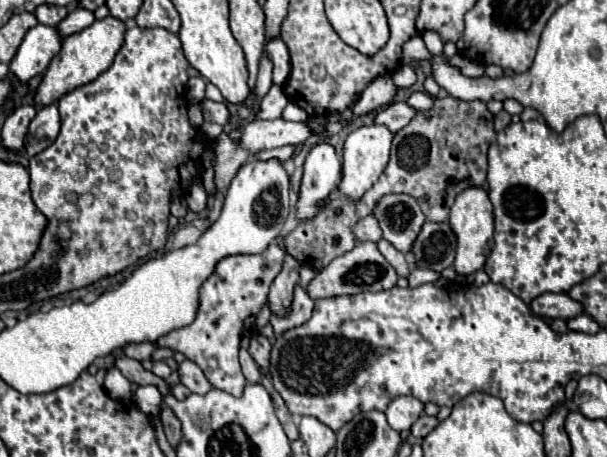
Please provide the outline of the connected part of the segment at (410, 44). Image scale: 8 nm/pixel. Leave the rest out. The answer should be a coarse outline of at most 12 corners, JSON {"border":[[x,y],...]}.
{"border":[[420,36],[408,40],[404,46],[404,64],[412,58],[432,60]]}

